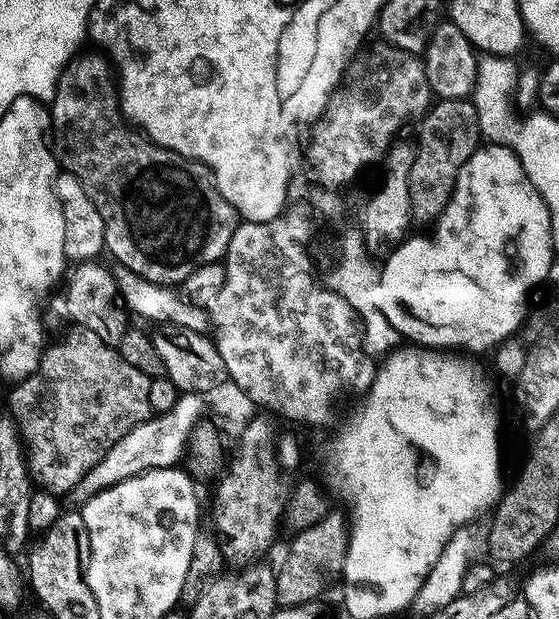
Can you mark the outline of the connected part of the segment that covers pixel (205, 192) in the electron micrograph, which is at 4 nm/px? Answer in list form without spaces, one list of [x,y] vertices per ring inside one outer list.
[[[84,52],[76,53],[75,57],[63,67],[63,71],[59,77],[59,83],[55,86],[55,97],[52,98],[49,103],[51,125],[53,127],[53,146],[57,151],[57,161],[66,173],[77,176],[77,180],[81,180],[85,192],[89,192],[89,196],[97,204],[97,208],[101,212],[101,220],[105,220],[106,253],[108,255],[111,253],[112,256],[115,257],[114,261],[118,263],[118,265],[137,272],[137,276],[141,276],[150,282],[182,284],[197,268],[201,268],[210,262],[220,261],[220,259],[226,255],[229,240],[233,236],[233,232],[236,226],[239,225],[241,219],[239,215],[235,213],[235,209],[229,204],[229,200],[225,200],[225,196],[221,196],[221,192],[215,186],[215,175],[212,174],[205,163],[194,162],[191,158],[181,156],[169,148],[158,146],[158,144],[151,141],[146,134],[136,129],[136,127],[124,117],[123,108],[119,104],[117,74],[113,69],[112,63],[108,61],[102,53],[83,53]]]

